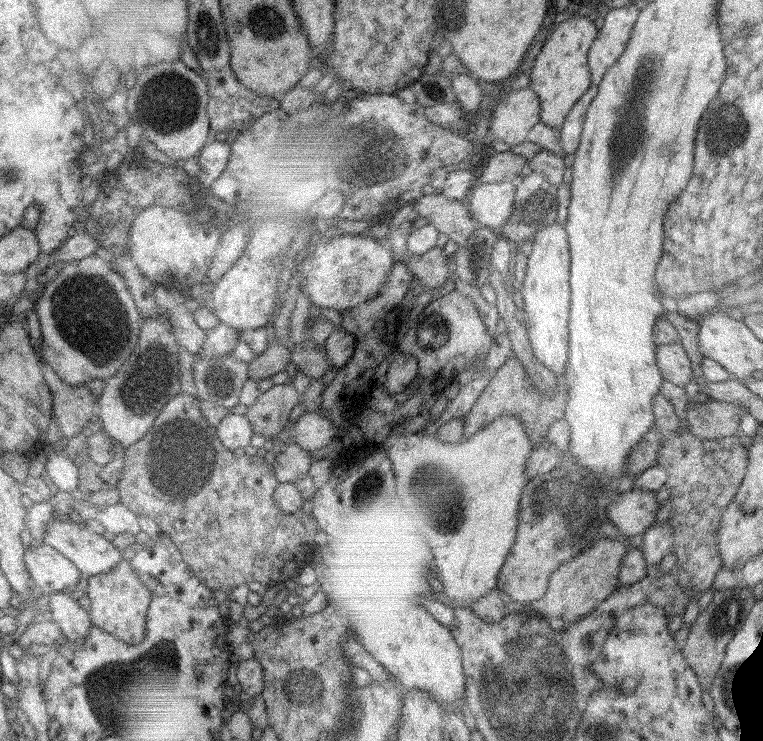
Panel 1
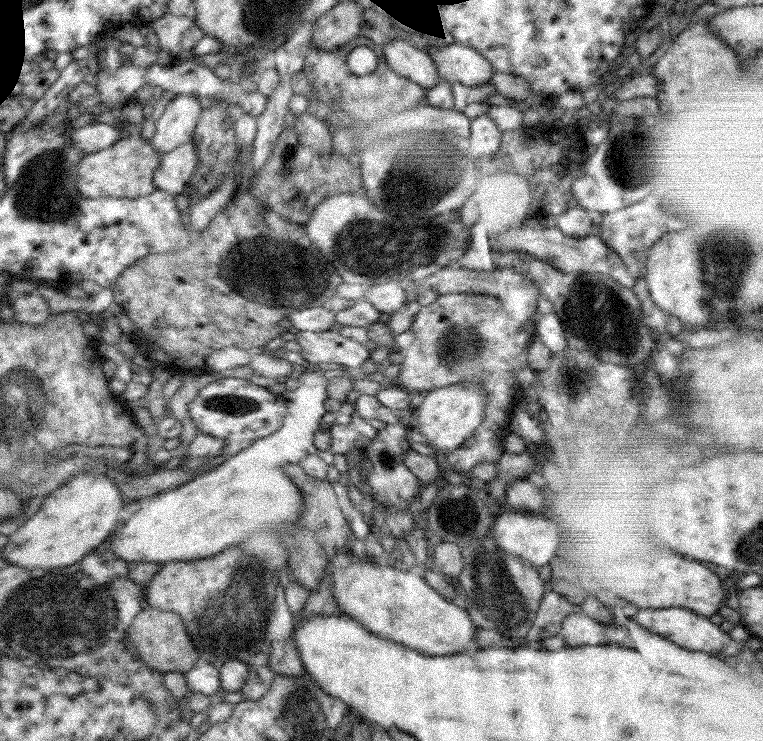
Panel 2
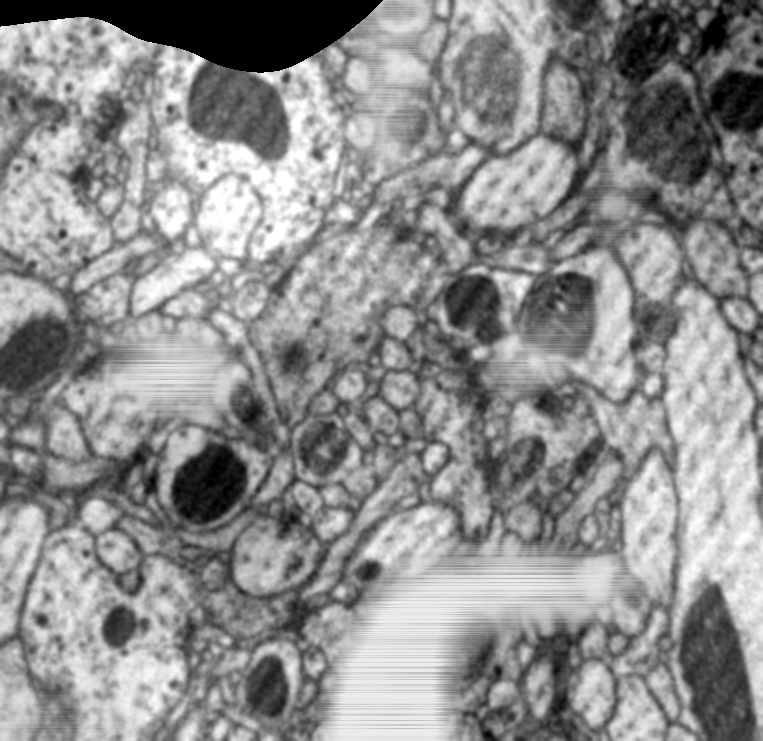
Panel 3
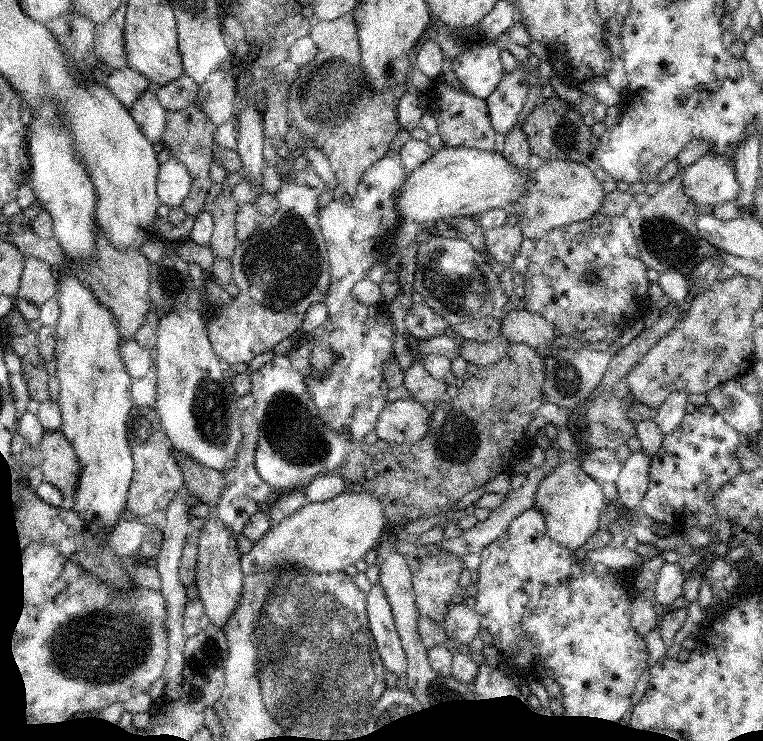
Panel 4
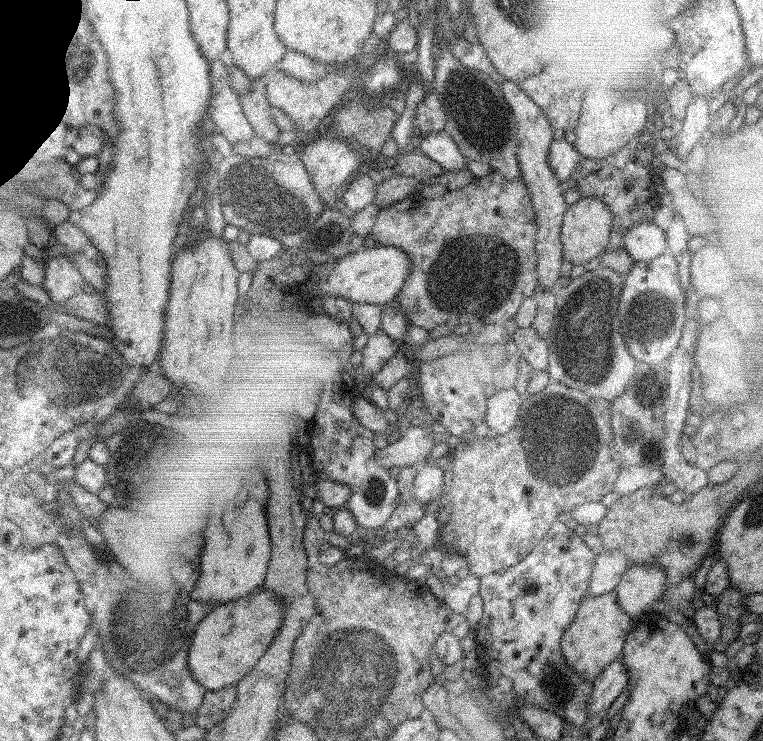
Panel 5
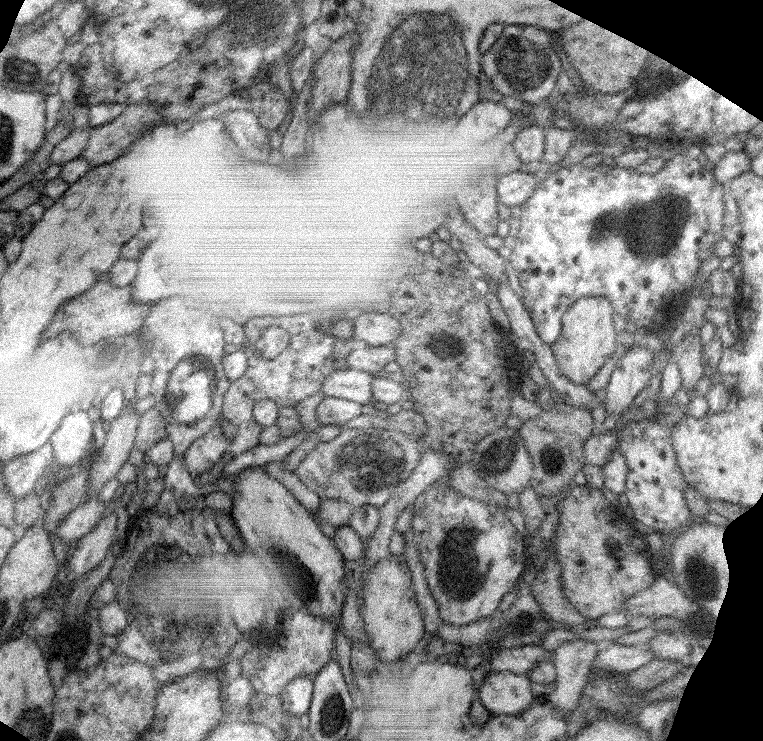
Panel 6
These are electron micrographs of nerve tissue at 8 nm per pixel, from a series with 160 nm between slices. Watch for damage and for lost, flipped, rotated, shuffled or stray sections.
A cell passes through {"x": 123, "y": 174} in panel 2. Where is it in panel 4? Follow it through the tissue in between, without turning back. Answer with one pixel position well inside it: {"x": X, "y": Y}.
{"x": 569, "y": 501}

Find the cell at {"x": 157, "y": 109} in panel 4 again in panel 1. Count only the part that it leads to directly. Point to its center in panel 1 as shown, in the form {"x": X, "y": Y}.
{"x": 536, "y": 201}

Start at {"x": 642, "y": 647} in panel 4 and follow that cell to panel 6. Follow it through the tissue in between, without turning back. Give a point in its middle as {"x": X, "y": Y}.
{"x": 640, "y": 240}

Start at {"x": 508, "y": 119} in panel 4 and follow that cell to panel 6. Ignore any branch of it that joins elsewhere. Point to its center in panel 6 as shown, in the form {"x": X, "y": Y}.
{"x": 331, "y": 707}

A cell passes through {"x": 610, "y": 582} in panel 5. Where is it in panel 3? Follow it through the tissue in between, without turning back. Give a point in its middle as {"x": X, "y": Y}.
{"x": 151, "y": 290}

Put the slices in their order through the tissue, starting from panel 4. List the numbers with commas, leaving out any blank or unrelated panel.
4, 6, 3, 1, 2, 5

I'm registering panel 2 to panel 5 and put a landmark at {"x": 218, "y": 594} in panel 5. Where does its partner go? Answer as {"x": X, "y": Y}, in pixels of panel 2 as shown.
{"x": 95, "y": 552}

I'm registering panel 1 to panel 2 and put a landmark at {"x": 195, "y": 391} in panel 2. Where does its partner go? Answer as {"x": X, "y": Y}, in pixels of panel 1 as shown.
{"x": 324, "y": 537}

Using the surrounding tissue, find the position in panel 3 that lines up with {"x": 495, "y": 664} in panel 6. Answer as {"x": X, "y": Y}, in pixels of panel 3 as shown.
{"x": 130, "y": 534}

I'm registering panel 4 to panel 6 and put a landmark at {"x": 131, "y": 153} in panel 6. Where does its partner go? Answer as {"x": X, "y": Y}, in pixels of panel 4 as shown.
{"x": 97, "y": 467}

